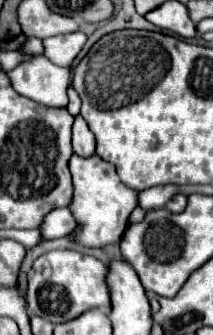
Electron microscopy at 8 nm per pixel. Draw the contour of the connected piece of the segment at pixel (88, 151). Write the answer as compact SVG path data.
M77 116L73 122L73 154L81 158L95 154L95 138L81 116Z

